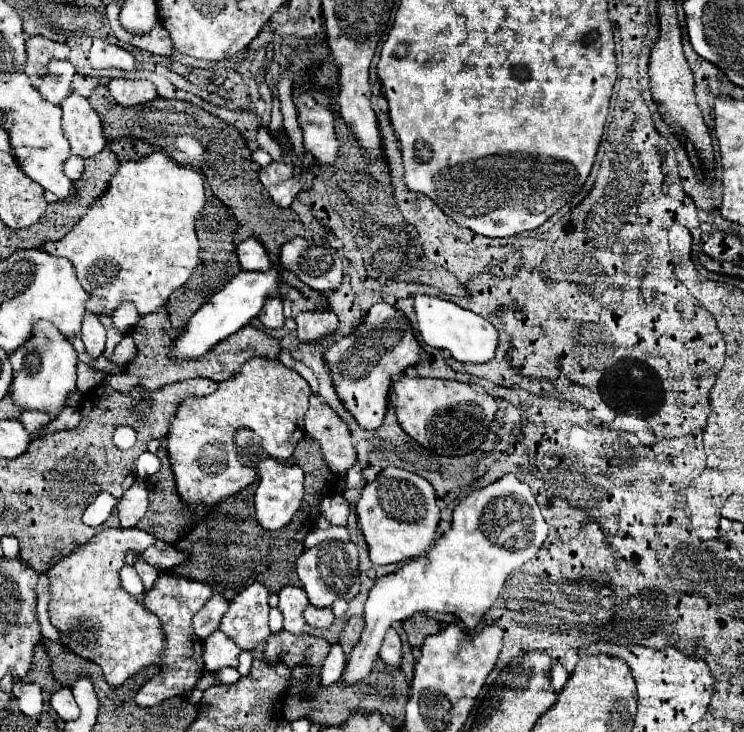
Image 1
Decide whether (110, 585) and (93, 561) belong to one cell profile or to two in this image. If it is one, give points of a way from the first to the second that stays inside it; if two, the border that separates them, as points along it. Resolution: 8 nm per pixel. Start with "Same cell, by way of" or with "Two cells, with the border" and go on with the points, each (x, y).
Same cell, by way of (106, 582)

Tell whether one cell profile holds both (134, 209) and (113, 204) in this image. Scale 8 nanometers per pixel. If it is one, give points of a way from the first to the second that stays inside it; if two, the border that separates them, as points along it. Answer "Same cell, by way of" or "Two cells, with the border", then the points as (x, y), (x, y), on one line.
Same cell, by way of (124, 204)

